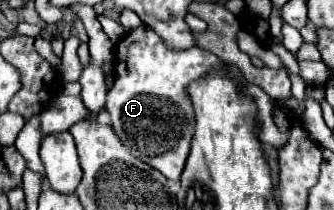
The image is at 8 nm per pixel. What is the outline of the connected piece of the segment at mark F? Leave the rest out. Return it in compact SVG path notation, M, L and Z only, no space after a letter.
M145 24L127 32L117 44L117 56L113 62L115 86L107 94L105 104L111 114L111 124L133 156L157 168L169 180L179 180L195 128L193 106L185 86L191 80L205 76L211 68L217 70L217 66L221 64L215 54L203 48L173 50Z

